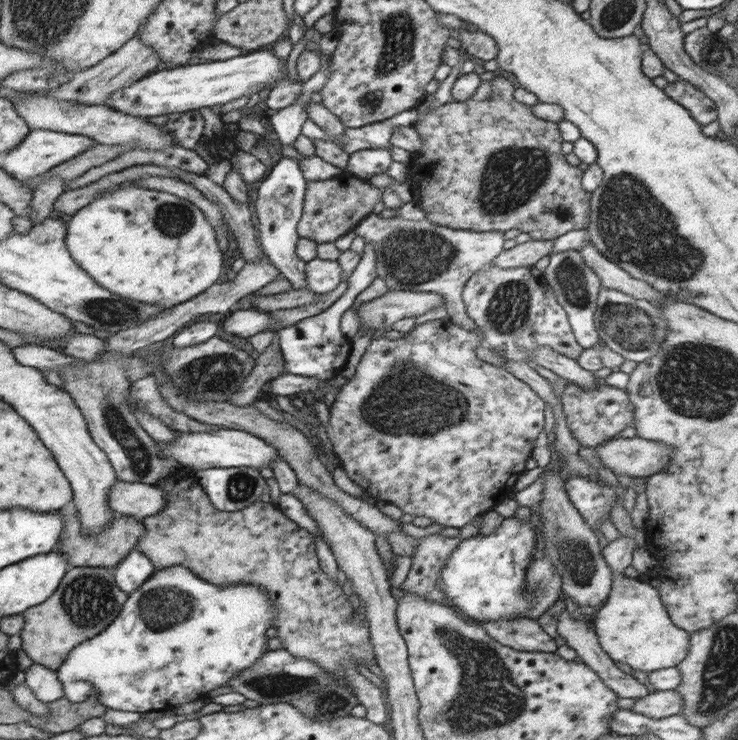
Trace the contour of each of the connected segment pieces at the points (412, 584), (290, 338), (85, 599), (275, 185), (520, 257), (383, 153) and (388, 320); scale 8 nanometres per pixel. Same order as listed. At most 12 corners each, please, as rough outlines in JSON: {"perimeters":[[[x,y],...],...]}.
{"perimeters":[[[438,533],[419,543],[400,588],[430,601],[459,540]],[[370,244],[345,292],[276,332],[285,373],[334,378],[349,340],[339,318],[376,277]],[[71,566],[22,614],[21,648],[58,670],[130,597],[114,567]],[[281,157],[255,192],[263,254],[293,289],[306,286],[294,249],[306,180]],[[533,240],[501,251],[488,266],[531,267],[549,255],[551,240]],[[388,148],[348,154],[346,170],[368,179],[387,170]],[[390,290],[359,305],[371,331],[437,306],[440,293]]]}

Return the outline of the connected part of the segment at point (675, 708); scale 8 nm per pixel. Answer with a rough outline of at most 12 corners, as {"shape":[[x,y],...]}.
{"shape":[[674,690],[637,698],[631,711],[657,720],[682,711]]}

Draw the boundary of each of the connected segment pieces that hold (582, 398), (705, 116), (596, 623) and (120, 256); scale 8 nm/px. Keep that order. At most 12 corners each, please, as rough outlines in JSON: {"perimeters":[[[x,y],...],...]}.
{"perimeters":[[[568,383],[560,395],[571,436],[597,448],[628,426],[626,389]],[[681,78],[664,91],[701,126],[716,120],[708,96]],[[615,577],[591,626],[612,661],[675,667],[691,635],[657,589]],[[134,183],[69,216],[113,294],[175,306],[217,284],[216,228]]]}

